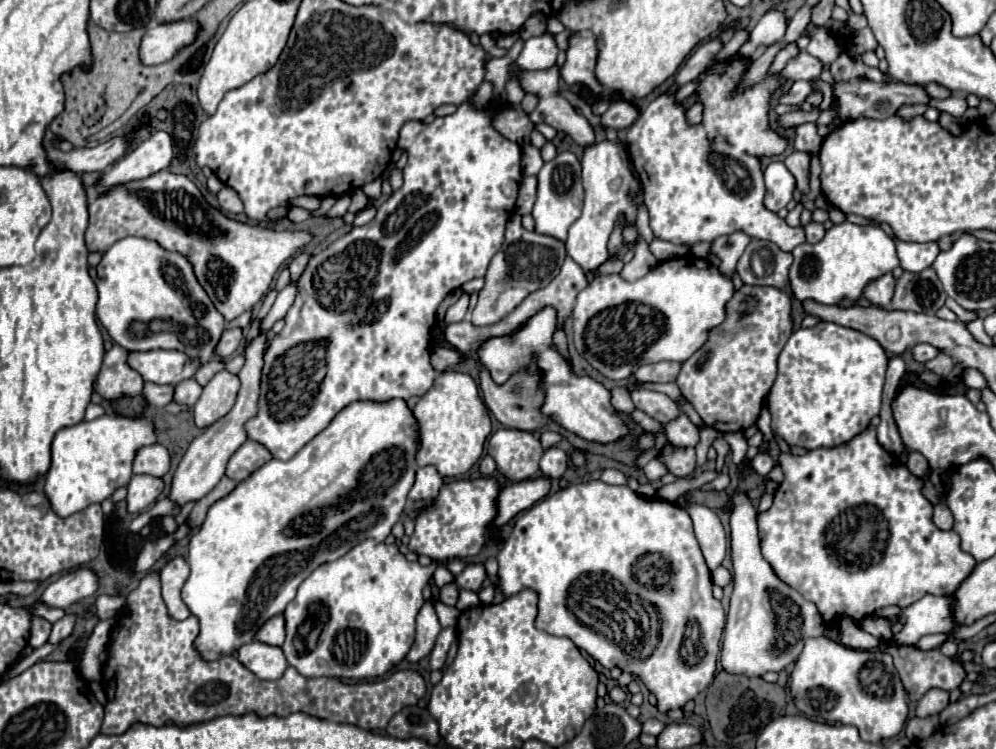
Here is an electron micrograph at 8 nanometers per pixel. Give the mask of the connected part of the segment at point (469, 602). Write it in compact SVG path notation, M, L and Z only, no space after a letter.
M459 590L457 607L460 612L467 610L467 608L475 608L479 604L481 604L481 600L479 600L479 596L475 592Z

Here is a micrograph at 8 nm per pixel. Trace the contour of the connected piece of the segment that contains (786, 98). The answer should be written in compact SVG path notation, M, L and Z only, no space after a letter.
M793 82L785 92L779 94L779 104L799 104L805 100L807 94L811 94L815 88L809 82Z

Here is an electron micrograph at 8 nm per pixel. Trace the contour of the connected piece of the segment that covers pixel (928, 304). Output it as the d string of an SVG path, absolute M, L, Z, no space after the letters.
M927 268L919 274L903 272L903 276L897 280L891 308L935 314L945 304L945 298L947 296L933 268Z

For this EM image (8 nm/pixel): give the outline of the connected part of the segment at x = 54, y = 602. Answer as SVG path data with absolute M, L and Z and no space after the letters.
M77 568L61 574L55 582L49 582L41 594L41 602L55 608L67 608L73 602L95 594L99 588L99 576L91 568Z

